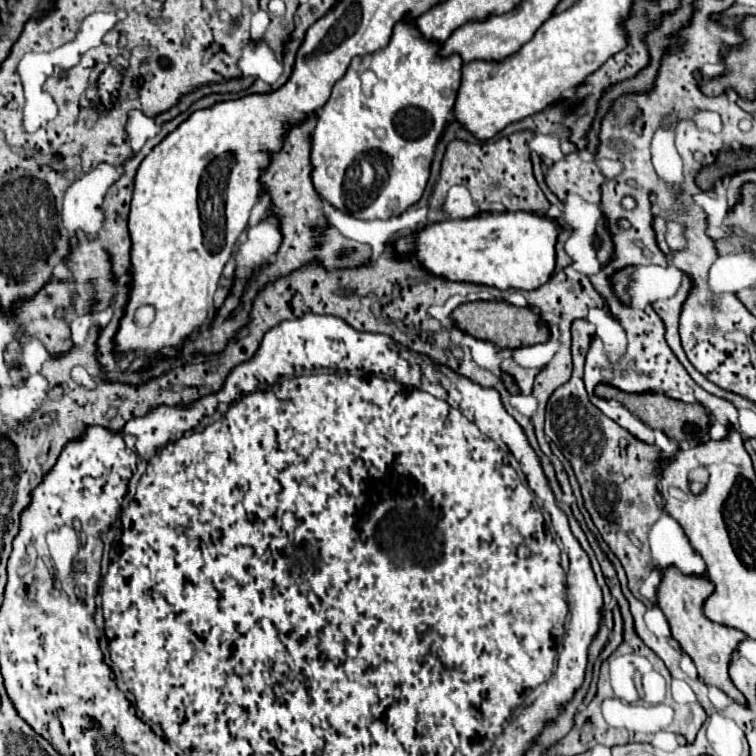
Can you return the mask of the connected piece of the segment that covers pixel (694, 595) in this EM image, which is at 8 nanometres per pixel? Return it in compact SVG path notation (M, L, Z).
M667 568L663 572L661 578L661 586L657 592L657 606L663 610L663 614L667 616L669 624L671 624L671 632L673 638L681 644L681 648L691 656L691 660L695 662L699 676L705 684L709 686L717 686L719 690L723 690L731 700L735 700L737 704L747 706L745 696L733 686L727 670L729 670L729 662L733 658L733 652L737 650L737 646L747 638L741 630L735 628L727 628L723 624L711 622L709 618L705 618L701 606L705 604L705 598L709 598L709 594L713 594L713 584L705 578L699 576L685 576L675 568Z

